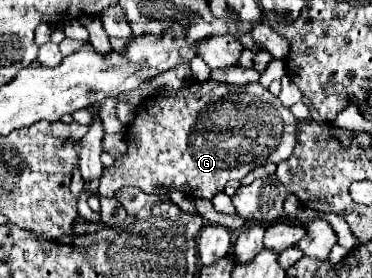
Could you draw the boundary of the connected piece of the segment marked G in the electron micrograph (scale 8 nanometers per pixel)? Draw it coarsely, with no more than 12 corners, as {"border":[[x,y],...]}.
{"border":[[261,84],[145,98],[99,194],[213,198],[283,162],[297,118]]}

